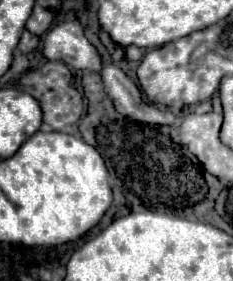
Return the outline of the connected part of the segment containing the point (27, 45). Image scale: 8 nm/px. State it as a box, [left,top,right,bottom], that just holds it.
[19,30,39,54]

